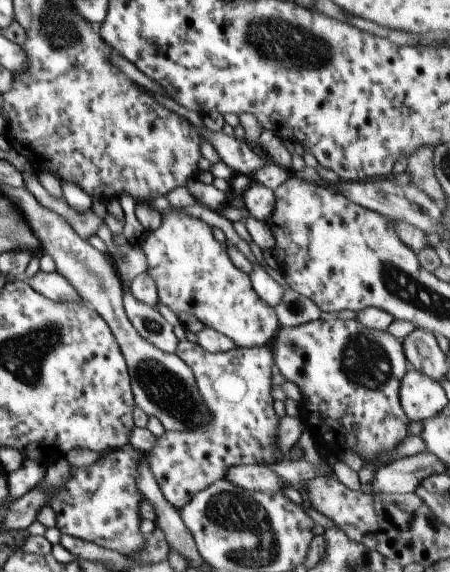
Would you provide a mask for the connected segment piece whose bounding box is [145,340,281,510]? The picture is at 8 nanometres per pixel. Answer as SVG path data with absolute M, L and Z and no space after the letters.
M187 340L178 343L176 354L190 367L198 384L200 396L204 398L206 408L206 422L204 426L189 429L186 432L164 432L156 437L156 448L150 448L145 452L150 470L162 490L162 494L177 509L188 504L195 494L204 490L207 486L225 478L228 470L236 465L272 464L281 457L276 434L281 418L276 416L272 398L272 374L275 373L273 344L258 346L258 348L242 348L228 352L212 354L204 350L198 343L194 344Z

